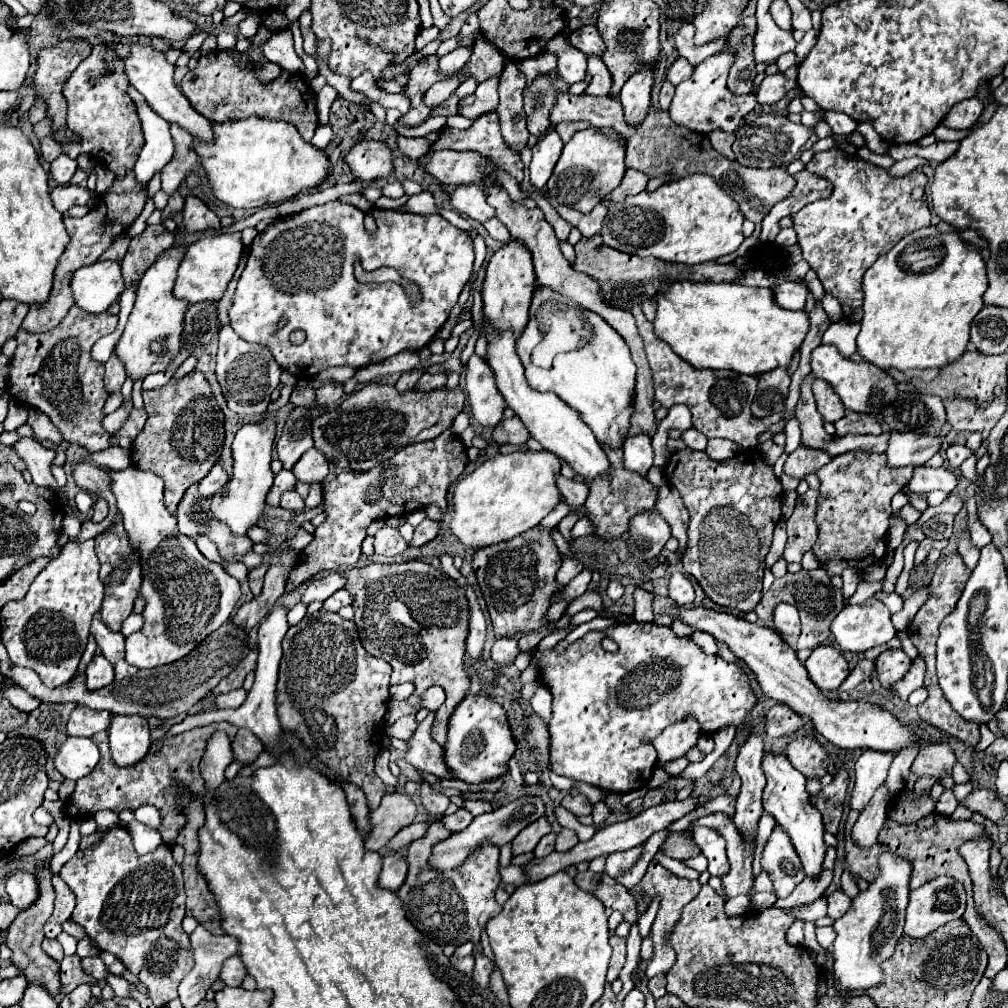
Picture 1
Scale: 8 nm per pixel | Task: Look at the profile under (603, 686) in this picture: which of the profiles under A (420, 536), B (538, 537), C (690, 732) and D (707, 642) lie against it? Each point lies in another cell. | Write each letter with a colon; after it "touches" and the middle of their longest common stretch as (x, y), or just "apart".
A: apart
B: apart
C: touches (671, 725)
D: touches (700, 647)

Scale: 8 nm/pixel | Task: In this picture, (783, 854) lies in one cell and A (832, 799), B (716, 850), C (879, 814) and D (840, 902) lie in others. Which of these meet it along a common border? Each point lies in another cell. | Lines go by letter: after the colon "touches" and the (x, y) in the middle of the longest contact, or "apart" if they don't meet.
A: apart
B: apart
C: apart
D: apart

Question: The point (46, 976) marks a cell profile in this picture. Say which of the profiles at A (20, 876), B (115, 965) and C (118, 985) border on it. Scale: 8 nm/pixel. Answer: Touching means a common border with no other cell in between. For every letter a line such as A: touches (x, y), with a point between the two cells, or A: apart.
A: touches (37, 893)
B: apart
C: apart

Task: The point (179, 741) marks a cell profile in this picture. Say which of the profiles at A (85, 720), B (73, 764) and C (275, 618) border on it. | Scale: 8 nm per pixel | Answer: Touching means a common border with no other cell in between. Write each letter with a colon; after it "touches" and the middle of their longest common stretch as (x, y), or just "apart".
A: touches (98, 732)
B: touches (98, 760)
C: touches (195, 727)

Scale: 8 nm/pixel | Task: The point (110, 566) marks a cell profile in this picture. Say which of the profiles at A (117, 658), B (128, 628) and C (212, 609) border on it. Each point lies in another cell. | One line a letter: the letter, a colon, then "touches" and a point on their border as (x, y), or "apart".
A: touches (106, 624)
B: touches (123, 621)
C: touches (135, 553)

